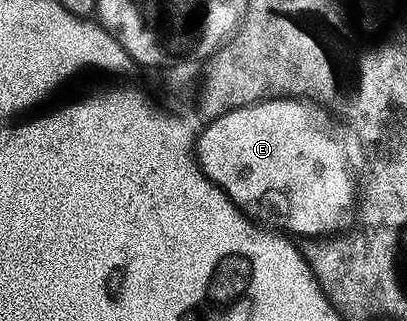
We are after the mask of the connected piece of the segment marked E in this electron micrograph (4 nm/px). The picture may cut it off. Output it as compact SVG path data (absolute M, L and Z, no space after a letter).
M306 96L301 98L264 98L262 102L250 102L244 106L237 106L210 119L206 123L207 127L201 132L198 131L195 139L195 159L199 161L199 166L205 172L208 180L220 186L233 200L235 206L239 207L248 218L254 218L260 224L266 224L276 231L286 232L291 236L305 234L303 236L309 240L334 236L346 231L357 217L357 182L355 186L355 174L351 171L351 162L347 159L347 150L343 147L342 140L335 135L335 130L331 127L331 118L326 112L328 113L320 103Z

